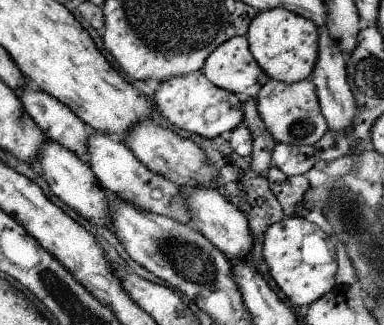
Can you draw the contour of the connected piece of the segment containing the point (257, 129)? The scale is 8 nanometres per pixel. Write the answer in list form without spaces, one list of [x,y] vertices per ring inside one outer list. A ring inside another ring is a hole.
[[[251,98],[242,104],[244,110],[244,120],[247,122],[247,128],[252,136],[252,153],[250,154],[250,165],[253,172],[264,175],[265,172],[272,167],[271,152],[275,148],[277,141],[261,120],[259,112],[257,112],[257,99]]]

